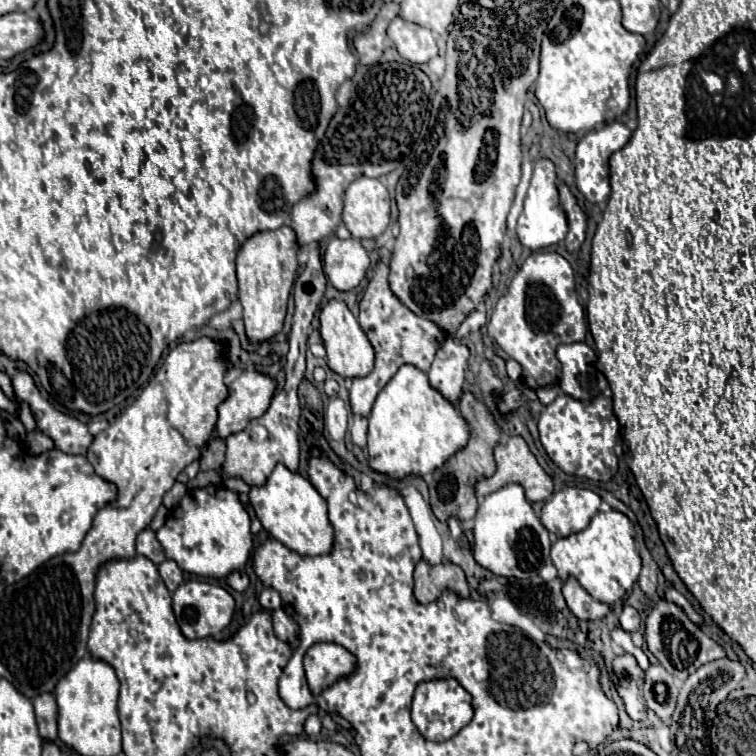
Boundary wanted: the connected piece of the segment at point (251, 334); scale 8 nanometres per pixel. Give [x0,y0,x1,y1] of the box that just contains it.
[237,226,299,344]

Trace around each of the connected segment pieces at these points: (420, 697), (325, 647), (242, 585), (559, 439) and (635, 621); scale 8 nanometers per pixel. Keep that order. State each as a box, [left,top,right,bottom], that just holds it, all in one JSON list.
[[411,678,473,742],[305,644,357,694],[227,572,249,592],[539,392,619,482],[619,606,641,632]]

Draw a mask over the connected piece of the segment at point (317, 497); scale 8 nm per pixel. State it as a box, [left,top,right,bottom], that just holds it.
[249,464,333,556]

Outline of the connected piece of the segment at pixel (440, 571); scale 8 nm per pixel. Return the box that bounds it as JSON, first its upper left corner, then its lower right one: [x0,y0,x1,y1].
[413,560,469,604]

